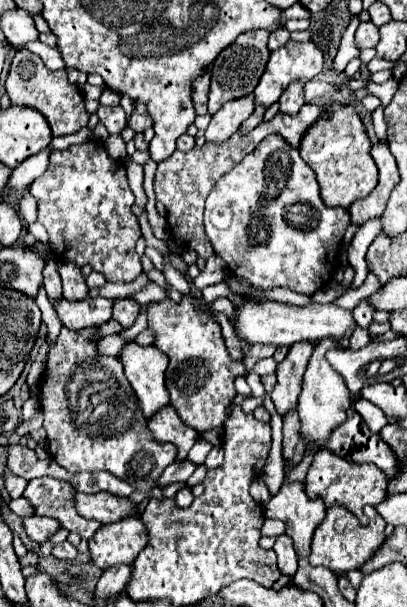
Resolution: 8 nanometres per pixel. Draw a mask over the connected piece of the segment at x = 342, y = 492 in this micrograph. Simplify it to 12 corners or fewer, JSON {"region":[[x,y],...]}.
{"region":[[330,450],[314,454],[306,494],[326,508],[362,508],[386,498],[386,474]]}

